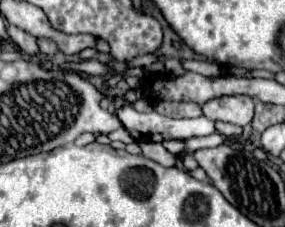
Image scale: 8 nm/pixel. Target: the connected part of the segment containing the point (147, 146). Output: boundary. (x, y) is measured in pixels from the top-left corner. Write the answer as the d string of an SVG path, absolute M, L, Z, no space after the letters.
M142 141L140 147L142 147L142 155L144 155L144 157L148 157L148 159L152 159L152 161L164 165L164 167L174 167L174 165L176 165L176 155L168 153L168 151L162 147L162 143Z

